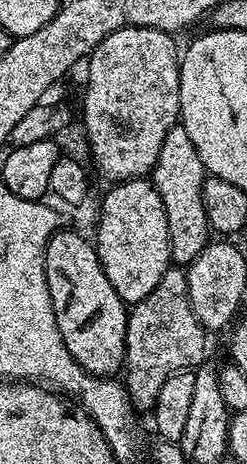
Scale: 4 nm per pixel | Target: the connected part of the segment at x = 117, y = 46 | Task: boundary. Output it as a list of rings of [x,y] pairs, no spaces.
[[[122,28],[109,34],[101,43],[91,51],[87,64],[87,93],[83,96],[83,124],[87,130],[87,144],[91,147],[91,156],[99,167],[99,172],[107,182],[122,182],[125,180],[138,180],[150,177],[155,168],[157,154],[161,154],[161,142],[165,142],[165,134],[180,123],[179,118],[179,61],[180,53],[175,52],[172,33],[162,32],[156,28]]]

